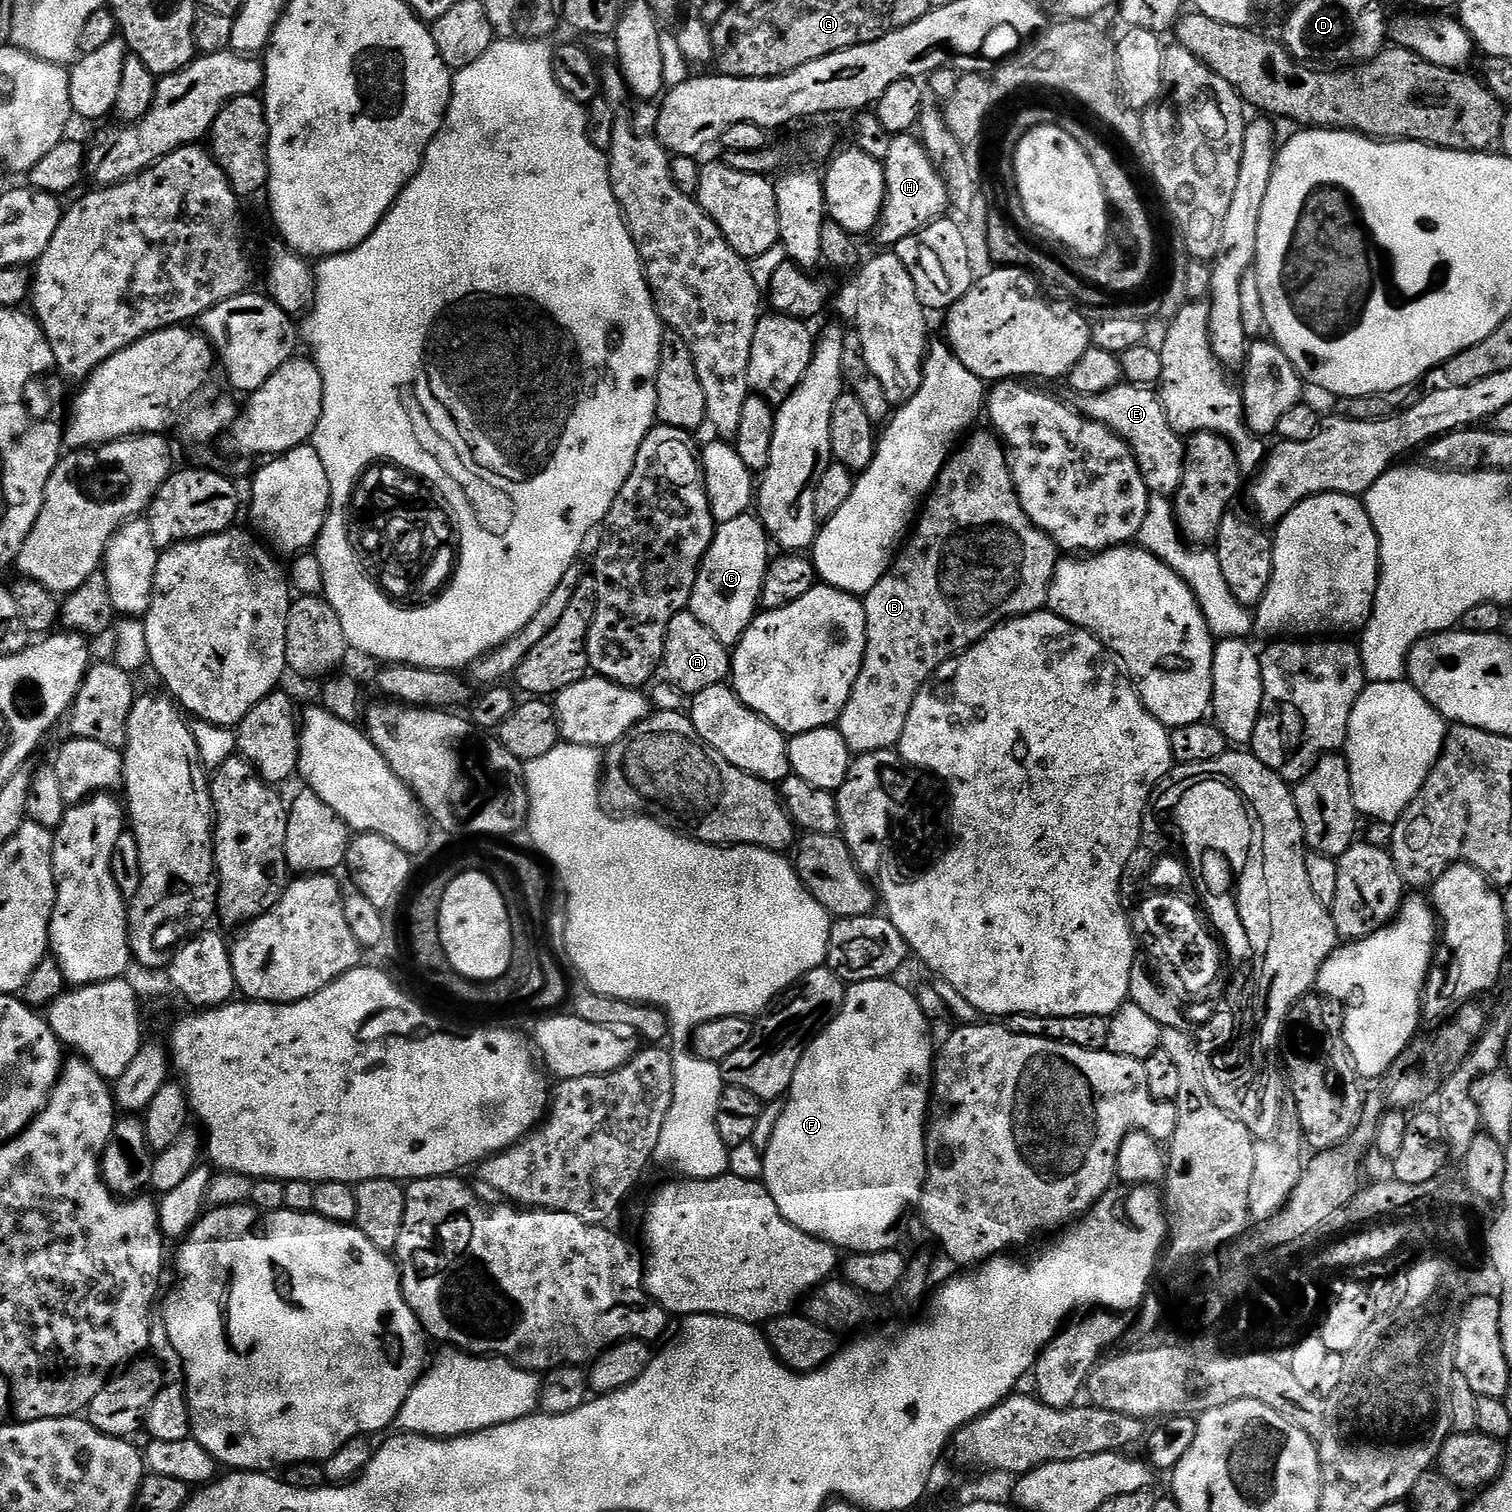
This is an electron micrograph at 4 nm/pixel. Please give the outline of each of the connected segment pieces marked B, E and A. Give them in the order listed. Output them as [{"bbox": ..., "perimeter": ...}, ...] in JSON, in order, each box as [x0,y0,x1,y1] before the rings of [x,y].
[{"bbox":[838,431,1058,754],"perimeter":[[[973,431],[967,437],[968,445],[957,447],[944,464],[936,485],[932,487],[922,511],[914,524],[914,531],[907,537],[906,543],[899,549],[898,555],[892,561],[892,567],[863,597],[866,610],[866,654],[862,662],[862,670],[854,682],[854,690],[850,690],[850,698],[842,710],[838,727],[842,738],[846,738],[846,746],[853,754],[861,752],[881,752],[887,748],[895,749],[902,738],[902,730],[906,726],[906,718],[910,714],[910,706],[914,706],[914,698],[927,685],[931,676],[948,660],[961,656],[971,644],[976,644],[987,632],[994,630],[1005,620],[1013,620],[1016,616],[1025,616],[1031,612],[1039,612],[1048,603],[1050,582],[1054,578],[1054,570],[1058,563],[1058,549],[1054,541],[1044,533],[1022,510],[1018,502],[1018,494],[1014,490],[1012,475],[1008,469],[1008,453],[1001,437],[988,432]]]},{"bbox":[1074,382,1186,497],"perimeter":[[[1122,382],[1106,390],[1106,394],[1076,396],[1074,404],[1081,416],[1106,426],[1127,442],[1151,495],[1175,497],[1182,482],[1186,444],[1177,432],[1170,430],[1170,422],[1166,422],[1166,410],[1152,388]]]},{"bbox":[662,610,732,698],"perimeter":[[[691,610],[674,614],[670,618],[670,626],[666,630],[664,643],[664,663],[662,672],[668,675],[668,680],[680,692],[685,692],[688,698],[697,696],[706,686],[718,686],[729,679],[732,671],[732,657],[729,645],[718,642],[698,618],[694,618]]]}]

